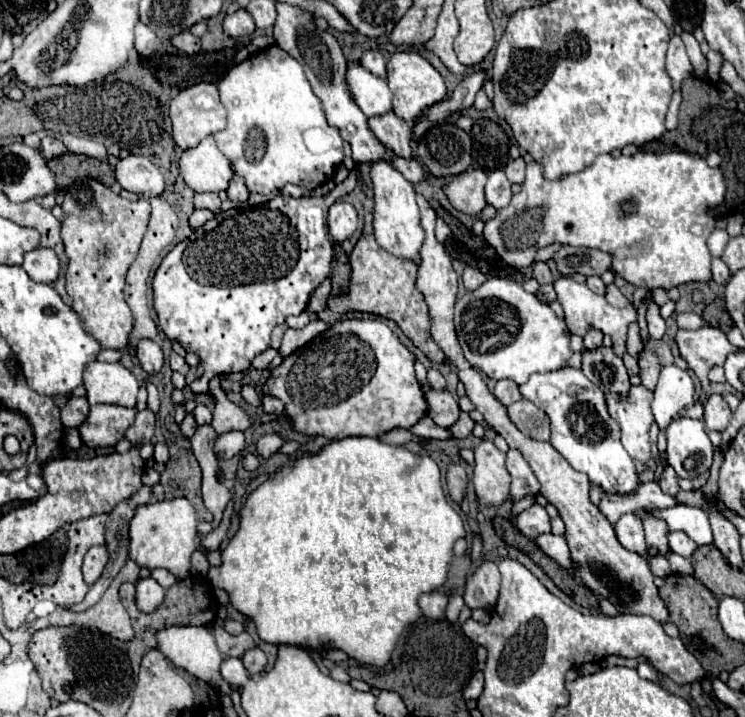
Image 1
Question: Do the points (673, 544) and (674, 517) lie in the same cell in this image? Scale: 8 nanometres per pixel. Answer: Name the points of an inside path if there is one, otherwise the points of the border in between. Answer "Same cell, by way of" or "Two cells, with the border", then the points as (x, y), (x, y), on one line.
Two cells, with the border (669, 531), (685, 532), (692, 540), (694, 540), (694, 542), (699, 547)

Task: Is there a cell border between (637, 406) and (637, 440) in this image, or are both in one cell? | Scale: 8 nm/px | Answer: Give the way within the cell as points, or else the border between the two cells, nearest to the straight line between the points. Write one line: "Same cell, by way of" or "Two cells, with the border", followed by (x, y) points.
Same cell, by way of (636, 440)

